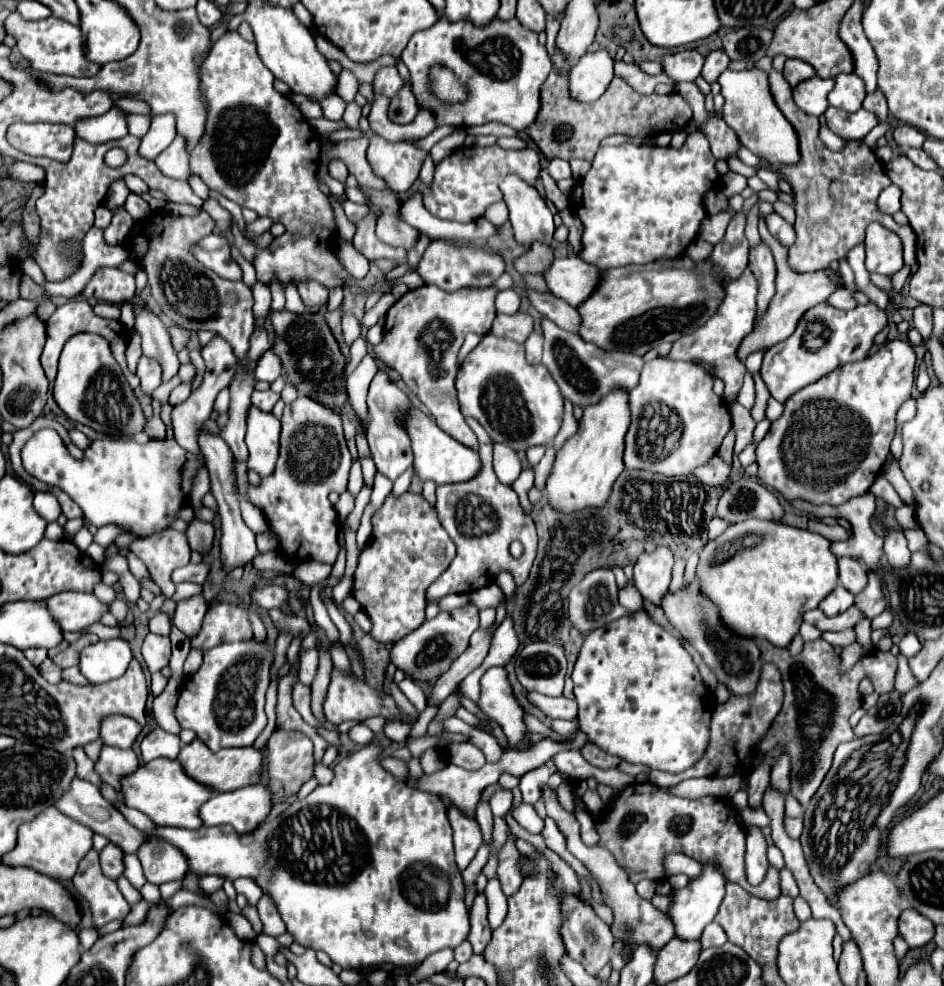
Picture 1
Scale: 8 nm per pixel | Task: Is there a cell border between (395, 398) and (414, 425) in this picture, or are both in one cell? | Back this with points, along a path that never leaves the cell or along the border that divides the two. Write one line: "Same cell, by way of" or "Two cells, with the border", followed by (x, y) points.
Two cells, with the border (412, 404), (405, 413), (404, 418), (400, 420), (405, 433), (410, 439), (410, 446), (413, 452), (412, 466)

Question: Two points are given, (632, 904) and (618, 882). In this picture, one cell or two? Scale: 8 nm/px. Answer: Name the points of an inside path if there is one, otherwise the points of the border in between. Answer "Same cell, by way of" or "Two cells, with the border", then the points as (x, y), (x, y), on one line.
Same cell, by way of (619, 896)

